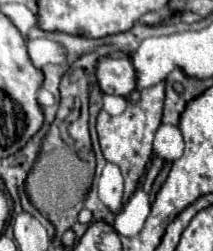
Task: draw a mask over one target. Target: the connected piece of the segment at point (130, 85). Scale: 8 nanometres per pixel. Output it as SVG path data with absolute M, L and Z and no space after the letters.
M102 56L102 58L98 58L96 78L98 78L98 86L106 94L128 96L136 88L136 70L134 70L128 56L122 56L122 58Z

